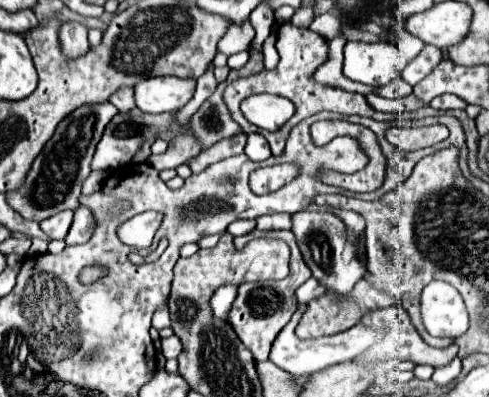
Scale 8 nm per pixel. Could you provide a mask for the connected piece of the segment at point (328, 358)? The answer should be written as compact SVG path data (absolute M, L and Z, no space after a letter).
M298 308L290 322L286 324L286 328L282 328L282 332L276 336L274 344L272 344L272 352L270 352L270 360L282 368L282 370L288 370L288 372L294 372L294 376L310 376L326 366L332 366L332 364L340 364L340 362L346 362L346 360L352 360L356 356L360 356L362 352L366 352L374 342L376 342L376 336L378 332L364 326L364 324L356 324L352 326L350 330L344 330L340 334L332 334L332 336L322 336L322 338L316 338L316 340L300 340L296 334L294 334L294 328L298 326L302 314L306 312L306 308Z

